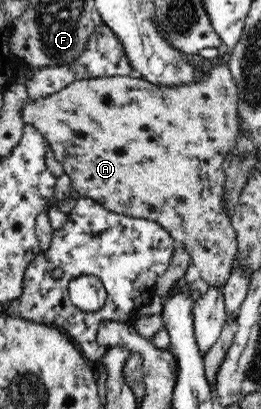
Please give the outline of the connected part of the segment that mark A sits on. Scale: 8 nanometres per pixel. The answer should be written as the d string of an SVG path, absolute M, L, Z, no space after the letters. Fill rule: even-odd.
M220 62L203 79L196 78L190 86L180 88L154 86L137 75L72 82L48 98L29 99L23 118L48 139L78 197L92 198L118 214L157 221L190 254L201 281L223 290L238 252L231 214L224 205L224 186L226 160L237 152L242 135L239 95L239 86L228 64Z

